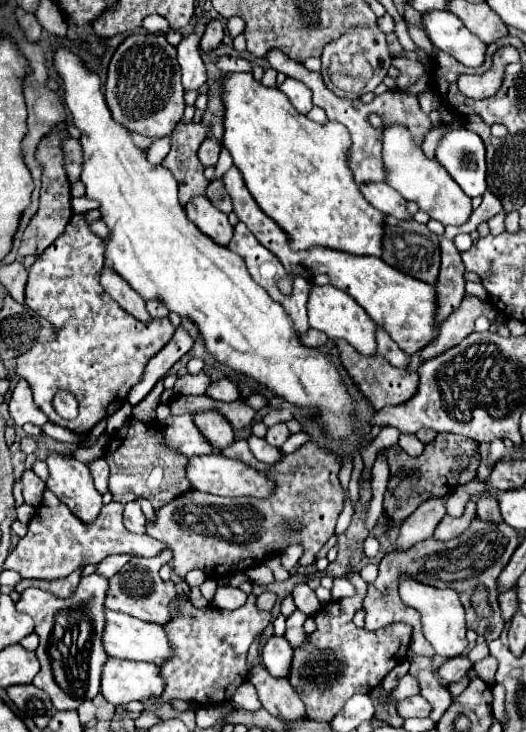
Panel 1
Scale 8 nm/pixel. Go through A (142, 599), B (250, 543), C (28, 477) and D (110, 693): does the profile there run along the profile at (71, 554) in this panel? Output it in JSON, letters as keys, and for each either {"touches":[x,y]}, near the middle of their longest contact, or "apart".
{"A":{"touches":[150,556]},"B":{"touches":[156,539]},"C":{"touches":[41,498]},"D":"apart"}

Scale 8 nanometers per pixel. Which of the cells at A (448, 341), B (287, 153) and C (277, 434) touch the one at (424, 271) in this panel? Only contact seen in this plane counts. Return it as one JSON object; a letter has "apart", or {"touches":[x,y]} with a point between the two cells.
{"A":"apart","B":{"touches":[381,236]},"C":"apart"}

